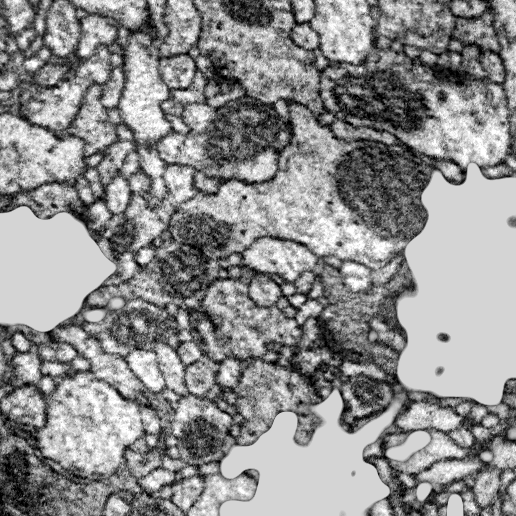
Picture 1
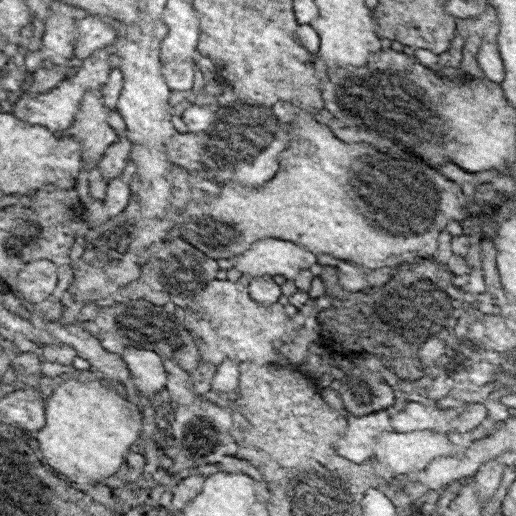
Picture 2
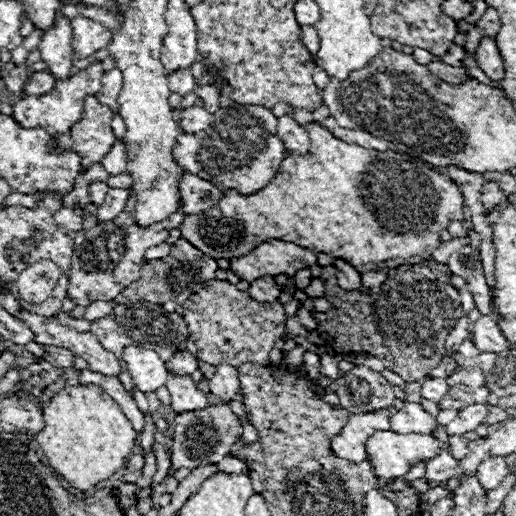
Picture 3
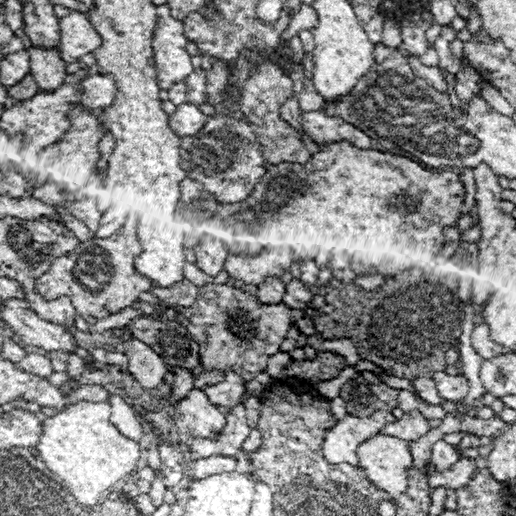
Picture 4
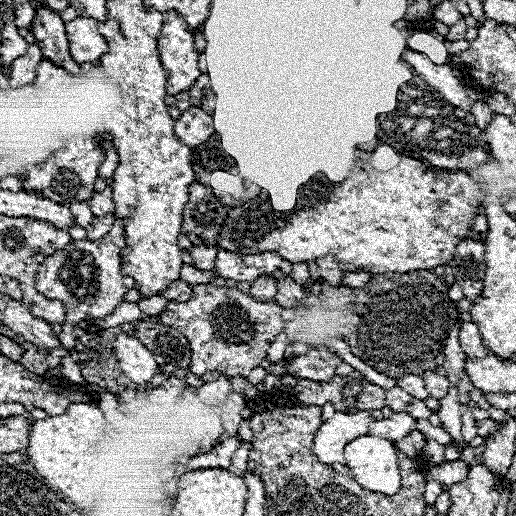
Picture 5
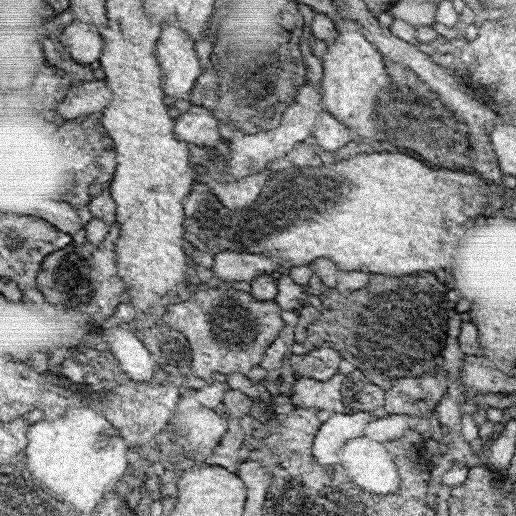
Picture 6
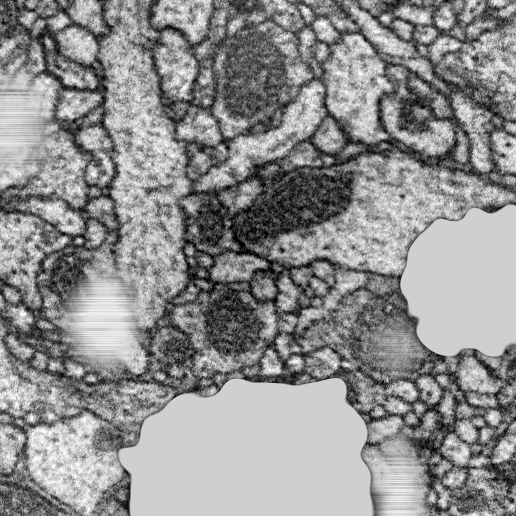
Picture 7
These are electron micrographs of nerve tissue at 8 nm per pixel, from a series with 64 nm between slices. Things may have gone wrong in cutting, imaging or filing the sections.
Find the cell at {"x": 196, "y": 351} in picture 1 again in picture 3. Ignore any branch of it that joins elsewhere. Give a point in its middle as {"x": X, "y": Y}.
{"x": 182, "y": 365}

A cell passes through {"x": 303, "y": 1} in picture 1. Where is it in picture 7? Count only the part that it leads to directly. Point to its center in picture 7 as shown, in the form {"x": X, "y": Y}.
{"x": 325, "y": 33}

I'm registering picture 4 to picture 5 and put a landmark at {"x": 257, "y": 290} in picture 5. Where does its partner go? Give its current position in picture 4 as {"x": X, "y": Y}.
{"x": 264, "y": 292}

